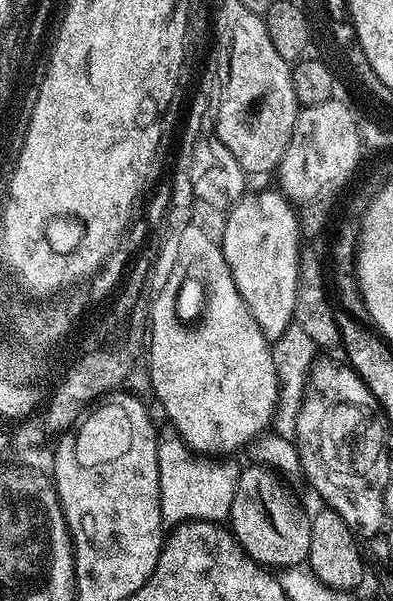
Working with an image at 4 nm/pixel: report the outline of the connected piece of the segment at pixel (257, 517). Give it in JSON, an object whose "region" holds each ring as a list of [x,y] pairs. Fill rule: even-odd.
{"region":[[[250,465],[238,476],[236,493],[230,506],[229,530],[238,544],[246,550],[246,556],[267,569],[285,569],[303,566],[310,557],[310,525],[307,518],[298,512],[289,495],[282,489],[275,472],[261,465]]]}

